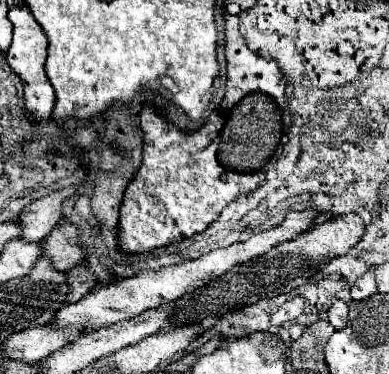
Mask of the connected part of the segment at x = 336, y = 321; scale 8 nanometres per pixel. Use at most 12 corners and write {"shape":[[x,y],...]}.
{"shape":[[334,301],[328,321],[336,331],[348,323],[348,305]]}

